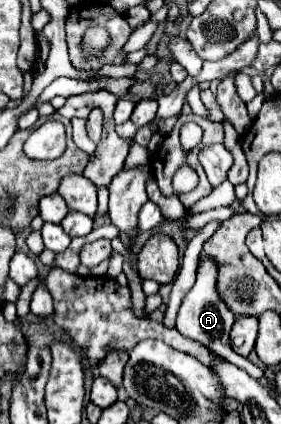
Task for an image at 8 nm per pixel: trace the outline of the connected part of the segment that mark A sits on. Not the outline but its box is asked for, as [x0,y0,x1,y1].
[176,261,264,379]

